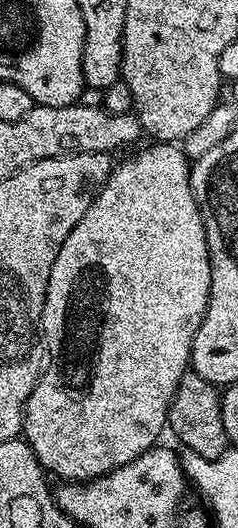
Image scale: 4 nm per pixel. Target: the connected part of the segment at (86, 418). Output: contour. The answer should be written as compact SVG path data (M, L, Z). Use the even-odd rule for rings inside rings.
M150 143L147 149L142 149L135 157L128 158L123 165L115 164L111 168L110 178L102 184L102 190L96 195L96 199L90 204L88 211L84 211L80 223L76 223L76 227L72 227L68 239L64 239L64 247L60 247L60 255L56 255L56 263L52 263L50 274L48 275L44 311L42 312L42 336L48 350L49 368L45 370L44 379L36 383L32 395L26 400L26 413L22 417L22 433L24 434L26 444L32 447L36 459L42 464L47 474L54 476L55 473L56 476L62 477L58 479L61 479L63 482L85 483L87 481L95 481L97 477L102 477L105 473L116 471L116 467L124 467L124 463L132 463L132 459L136 459L136 455L155 448L159 444L158 436L161 435L162 429L164 433L164 430L167 428L168 422L166 416L170 410L172 395L176 395L176 387L180 383L180 379L191 368L190 352L192 351L192 343L196 339L196 331L206 314L208 299L210 298L210 252L208 251L208 243L206 242L206 228L202 222L202 212L192 195L192 183L190 182L191 168L192 162L187 157L186 152L174 143Z

